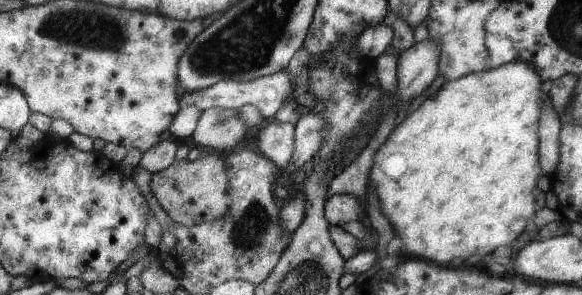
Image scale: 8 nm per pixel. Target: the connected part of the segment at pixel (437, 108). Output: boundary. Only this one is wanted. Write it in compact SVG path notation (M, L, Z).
M509 61L495 69L485 68L483 71L466 74L455 80L445 81L436 94L427 98L410 116L407 116L391 132L386 141L380 146L373 158L373 167L367 184L372 186L381 196L381 210L389 218L389 222L399 228L401 238L405 242L403 252L415 258L425 258L429 262L437 262L438 265L451 265L453 260L461 258L467 260L473 254L491 254L495 248L509 244L515 240L527 226L527 220L535 216L535 196L533 190L537 186L537 180L541 176L539 168L539 114L543 110L543 104L549 99L548 92L541 90L541 75L530 63L525 61Z

